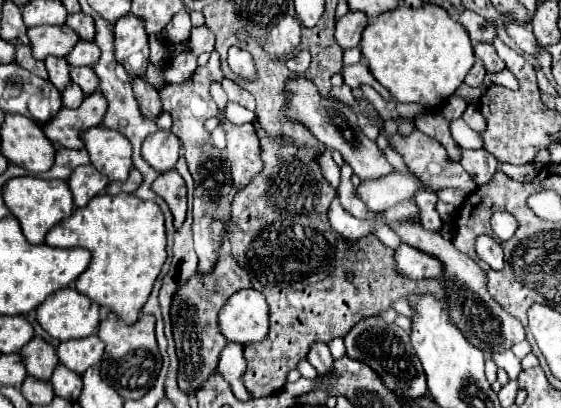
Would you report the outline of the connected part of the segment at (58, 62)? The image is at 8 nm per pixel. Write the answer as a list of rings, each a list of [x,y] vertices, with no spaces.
[[[56,56],[46,58],[46,70],[48,70],[50,82],[60,92],[70,84],[70,64],[66,62],[66,58],[56,58]]]

